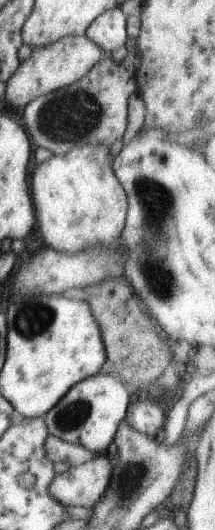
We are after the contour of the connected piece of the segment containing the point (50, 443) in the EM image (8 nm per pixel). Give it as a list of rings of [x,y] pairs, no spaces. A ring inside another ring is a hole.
[[[49,434],[45,441],[45,454],[53,462],[68,463],[71,466],[79,466],[93,459],[96,455],[83,445],[61,440],[59,437]]]

